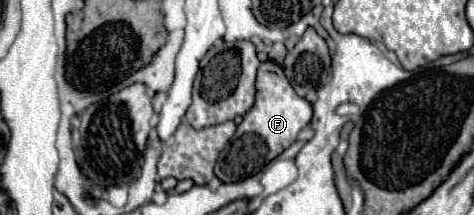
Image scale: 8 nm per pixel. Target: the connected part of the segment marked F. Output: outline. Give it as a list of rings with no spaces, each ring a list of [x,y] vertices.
[[[262,62],[256,80],[256,104],[244,116],[236,134],[220,154],[216,162],[216,176],[222,182],[238,182],[260,172],[268,162],[282,154],[292,142],[296,142],[298,132],[312,120],[312,104],[300,98],[290,86],[284,70],[276,62]]]

